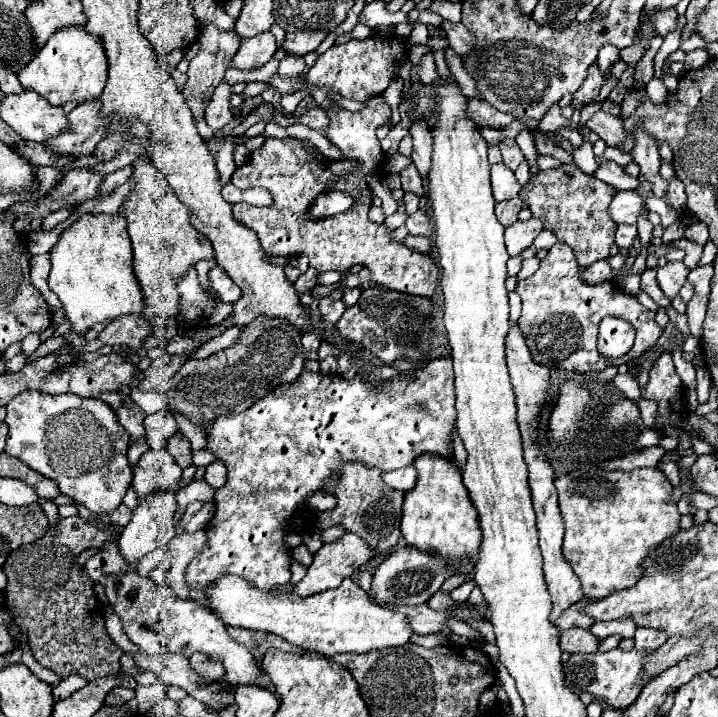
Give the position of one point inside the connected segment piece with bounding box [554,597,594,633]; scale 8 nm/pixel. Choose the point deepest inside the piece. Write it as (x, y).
(574, 617)

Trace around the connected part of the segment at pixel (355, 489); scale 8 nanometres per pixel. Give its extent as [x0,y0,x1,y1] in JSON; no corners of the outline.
[316,463,404,557]

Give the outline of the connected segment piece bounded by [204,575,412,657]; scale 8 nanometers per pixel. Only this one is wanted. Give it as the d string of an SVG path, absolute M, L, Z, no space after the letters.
M224 575L220 581L210 585L206 591L208 603L214 609L214 613L232 627L244 627L244 629L254 629L254 631L266 631L280 635L282 639L290 641L292 645L298 645L302 649L312 649L322 655L336 655L336 653L366 653L372 649L382 649L382 647L400 647L410 641L412 631L408 629L408 621L400 617L400 613L394 613L388 607L380 607L378 603L372 603L366 595L364 589L356 581L348 577L348 581L342 581L338 589L328 589L328 593L316 593L316 597L292 597L292 593L282 591L280 595L272 595L270 591L260 591L248 581L236 577L236 575Z

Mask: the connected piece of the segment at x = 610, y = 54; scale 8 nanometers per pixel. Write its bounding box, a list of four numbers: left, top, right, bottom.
[596,43,620,73]

